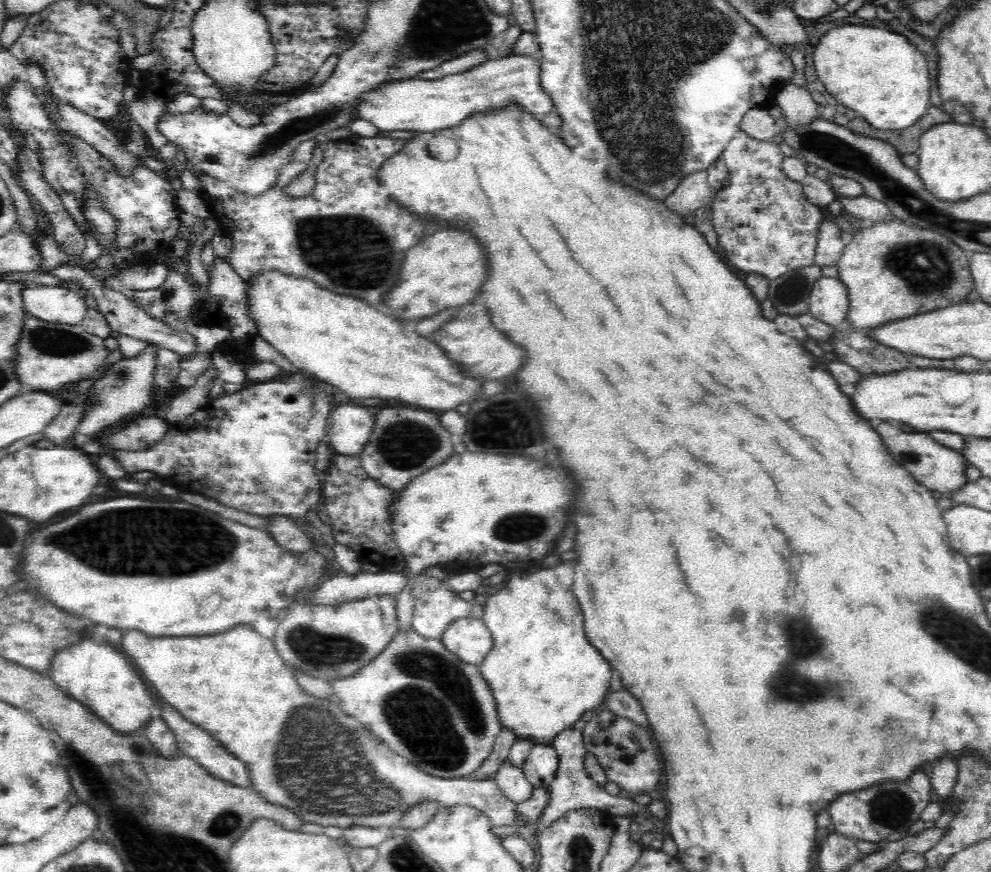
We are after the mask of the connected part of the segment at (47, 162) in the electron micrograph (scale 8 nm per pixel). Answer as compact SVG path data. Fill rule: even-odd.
M22 78L14 79L12 84L3 90L1 105L5 108L5 113L9 116L13 128L16 128L18 131L30 132L40 145L40 150L34 152L34 154L39 154L45 181L50 184L54 193L58 193L58 196L64 191L73 192L81 203L81 209L84 208L85 191L88 188L93 188L100 195L100 203L102 203L103 208L108 210L109 214L112 214L118 220L119 225L116 228L116 247L118 247L118 250L134 249L136 265L156 262L156 258L159 258L164 251L169 250L172 240L177 240L180 234L178 232L180 228L180 212L174 205L176 192L171 186L172 174L165 173L158 176L153 170L143 165L133 170L133 174L130 177L122 177L116 170L116 167L108 159L100 155L100 152L94 150L92 145L88 145L81 138L71 136L67 130L55 126L55 120L48 116L40 99L35 96L25 78L24 81L22 81Z

